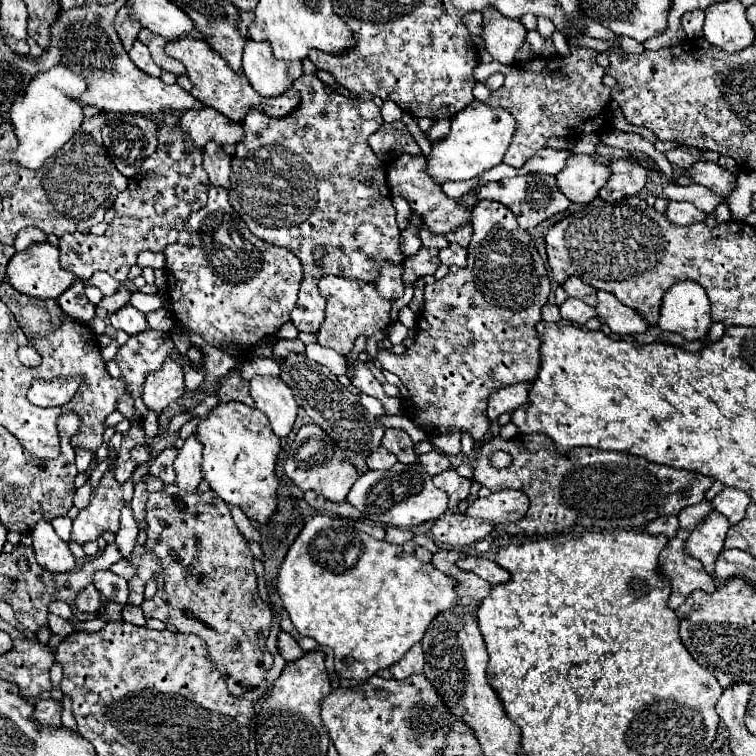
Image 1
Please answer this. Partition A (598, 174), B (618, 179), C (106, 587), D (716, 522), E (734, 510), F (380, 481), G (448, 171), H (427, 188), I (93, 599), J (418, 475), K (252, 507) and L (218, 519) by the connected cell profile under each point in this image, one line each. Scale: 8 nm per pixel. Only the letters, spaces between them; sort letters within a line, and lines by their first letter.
A
B
C
D
E
F J
G
H
I
K
L

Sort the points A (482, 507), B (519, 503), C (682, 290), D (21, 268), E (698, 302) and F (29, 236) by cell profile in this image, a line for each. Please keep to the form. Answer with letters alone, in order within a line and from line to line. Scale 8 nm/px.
A B
C E
D
F

